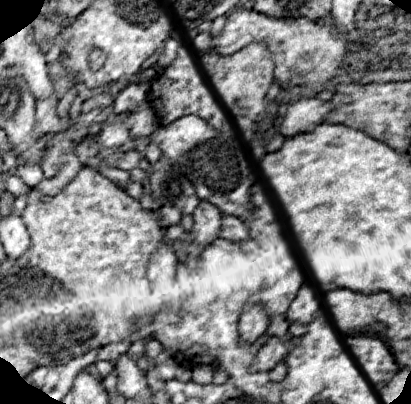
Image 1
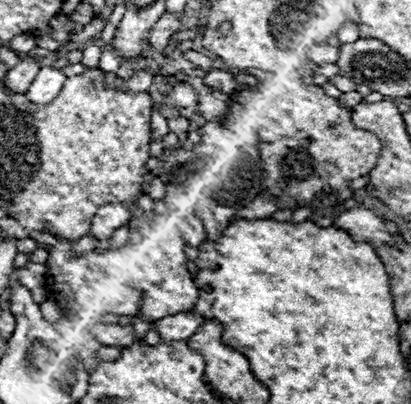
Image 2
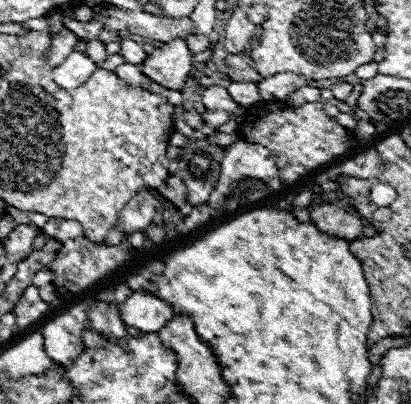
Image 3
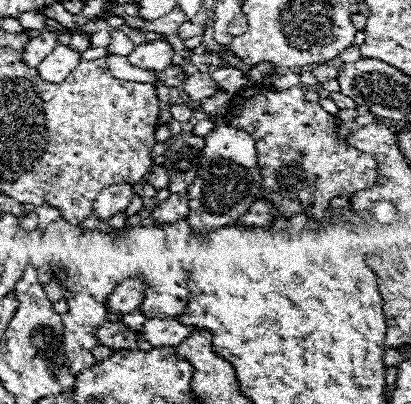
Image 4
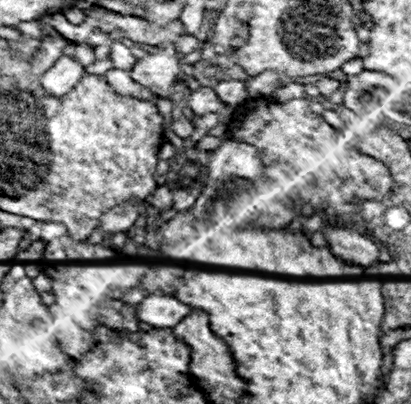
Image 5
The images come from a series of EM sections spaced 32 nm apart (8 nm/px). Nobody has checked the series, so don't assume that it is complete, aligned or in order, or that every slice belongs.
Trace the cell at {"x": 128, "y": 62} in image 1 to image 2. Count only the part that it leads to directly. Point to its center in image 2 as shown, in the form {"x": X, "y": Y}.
{"x": 275, "y": 30}

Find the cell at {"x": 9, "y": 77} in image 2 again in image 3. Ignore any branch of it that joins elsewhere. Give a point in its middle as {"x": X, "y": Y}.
{"x": 63, "y": 43}

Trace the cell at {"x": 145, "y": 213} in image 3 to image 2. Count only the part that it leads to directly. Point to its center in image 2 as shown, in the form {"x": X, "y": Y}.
{"x": 109, "y": 218}

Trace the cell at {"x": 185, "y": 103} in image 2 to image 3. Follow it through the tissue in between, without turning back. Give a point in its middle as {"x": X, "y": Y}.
{"x": 216, "y": 97}

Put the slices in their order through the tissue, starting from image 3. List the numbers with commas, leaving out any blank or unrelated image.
3, 5, 4, 1, 2

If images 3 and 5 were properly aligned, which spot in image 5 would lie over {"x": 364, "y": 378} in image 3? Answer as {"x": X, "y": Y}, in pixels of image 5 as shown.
{"x": 375, "y": 370}

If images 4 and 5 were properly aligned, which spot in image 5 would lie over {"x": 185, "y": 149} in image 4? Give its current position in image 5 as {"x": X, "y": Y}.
{"x": 187, "y": 167}

